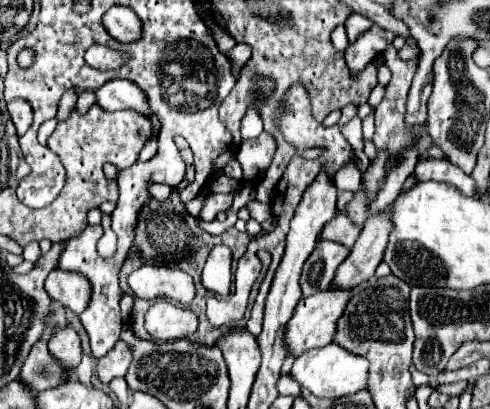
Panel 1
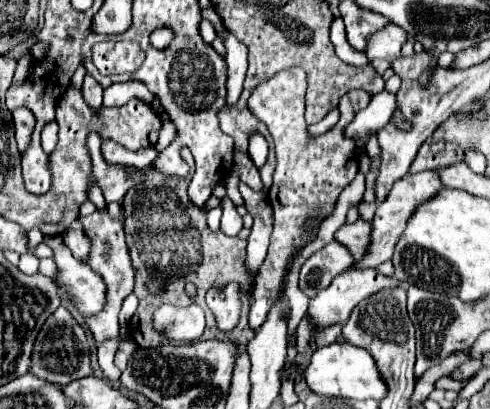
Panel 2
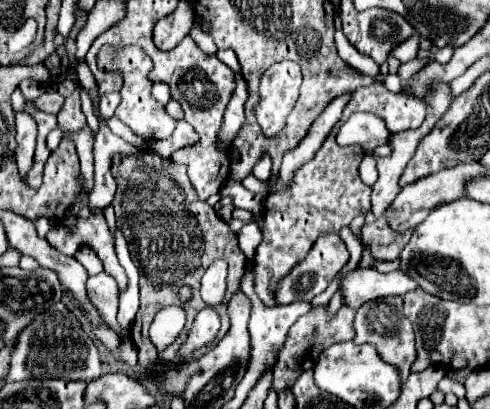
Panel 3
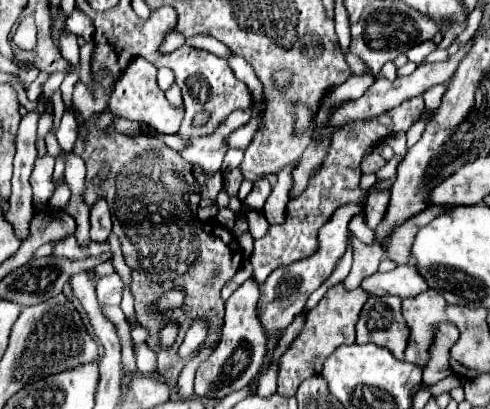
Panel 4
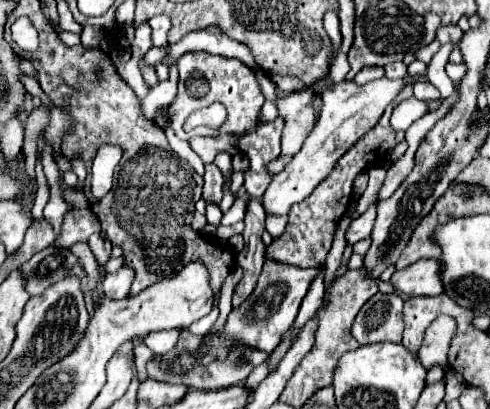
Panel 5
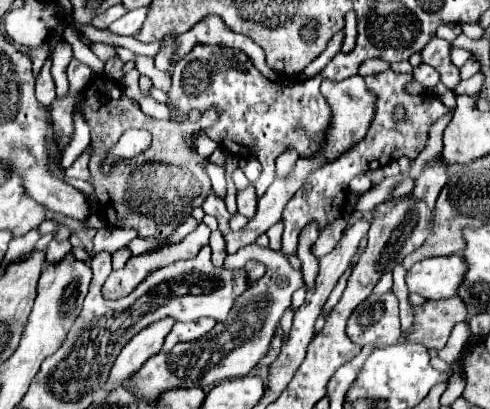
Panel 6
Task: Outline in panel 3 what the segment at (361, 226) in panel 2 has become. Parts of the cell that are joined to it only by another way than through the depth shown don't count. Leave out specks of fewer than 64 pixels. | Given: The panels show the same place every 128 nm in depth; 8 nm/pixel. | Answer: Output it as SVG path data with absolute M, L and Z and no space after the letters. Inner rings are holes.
M386 216L374 220L372 224L362 226L362 240L370 246L370 252L376 260L396 260L402 252L402 248L408 244L412 230L396 232L390 228Z

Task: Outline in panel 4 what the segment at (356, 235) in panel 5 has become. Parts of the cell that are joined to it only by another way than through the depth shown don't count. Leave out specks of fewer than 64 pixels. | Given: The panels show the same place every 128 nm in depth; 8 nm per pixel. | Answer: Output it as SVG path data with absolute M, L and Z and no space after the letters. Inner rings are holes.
M382 192L382 194L370 194L368 200L366 200L366 206L364 206L364 222L370 230L374 230L382 216L384 216L384 208L388 206L388 192Z

